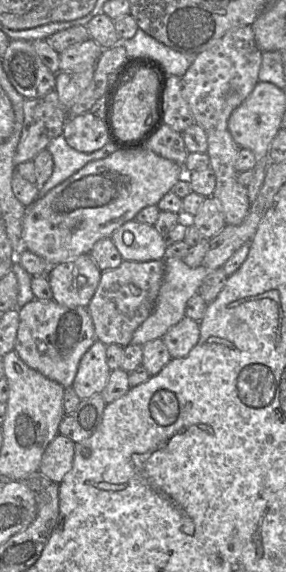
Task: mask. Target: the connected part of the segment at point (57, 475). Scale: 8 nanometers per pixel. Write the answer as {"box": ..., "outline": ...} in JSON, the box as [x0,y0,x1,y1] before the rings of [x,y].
{"box":[39,434,75,483],"outline":[[[58,434],[47,446],[39,471],[56,483],[61,483],[73,466],[75,443],[68,437]]]}

